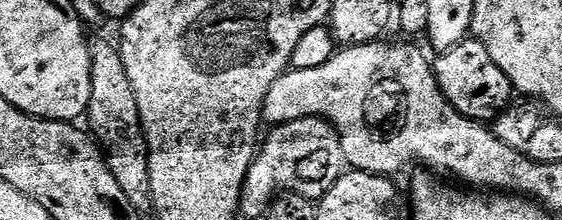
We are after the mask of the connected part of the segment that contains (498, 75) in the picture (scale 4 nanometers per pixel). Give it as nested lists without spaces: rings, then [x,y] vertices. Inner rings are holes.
[[[466,38],[436,58],[438,60],[434,59],[432,65],[439,90],[443,90],[447,102],[451,102],[459,114],[472,120],[493,122],[510,107],[512,100],[509,99],[515,96],[513,83],[507,74],[503,74],[503,70],[499,70],[499,66],[495,66],[495,62],[491,62],[491,54],[487,54],[487,46],[483,46],[483,42]]]

